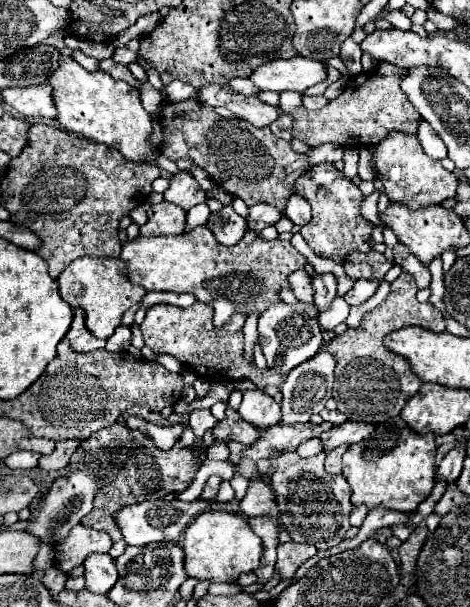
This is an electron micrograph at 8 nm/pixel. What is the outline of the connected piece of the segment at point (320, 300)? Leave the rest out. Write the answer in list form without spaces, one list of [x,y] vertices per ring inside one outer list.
[[[314,274],[312,276],[312,288],[314,288],[314,302],[322,310],[326,310],[332,300],[336,298],[336,278],[334,274]]]

